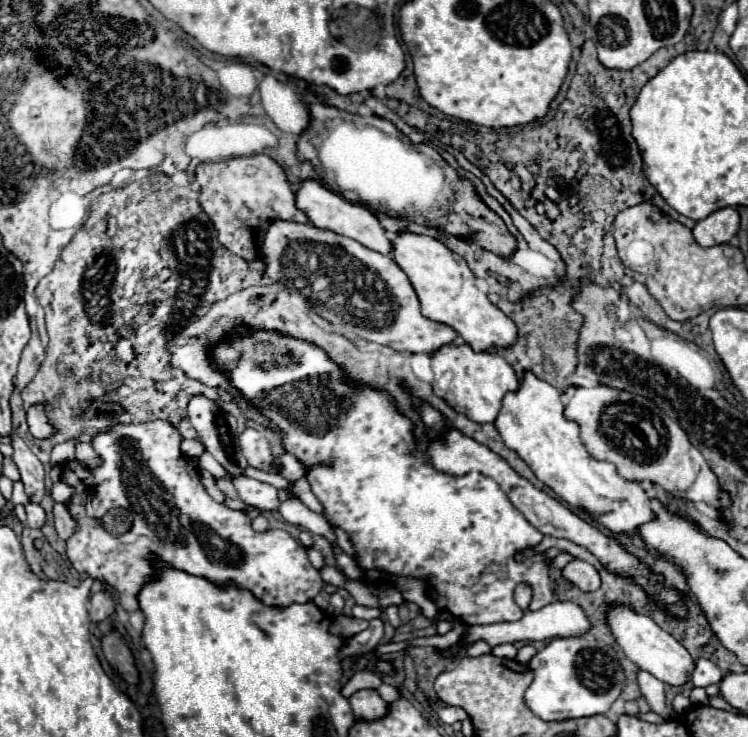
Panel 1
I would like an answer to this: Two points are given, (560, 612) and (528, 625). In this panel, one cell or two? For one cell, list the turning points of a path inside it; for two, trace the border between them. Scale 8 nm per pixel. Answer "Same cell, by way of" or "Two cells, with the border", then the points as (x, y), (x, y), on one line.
Same cell, by way of (544, 618)

